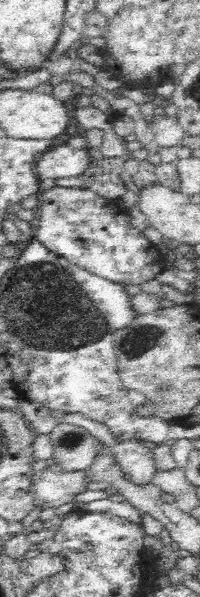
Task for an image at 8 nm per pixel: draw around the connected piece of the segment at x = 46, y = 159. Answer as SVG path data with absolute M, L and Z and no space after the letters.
M73 144L52 148L40 156L35 171L40 178L61 180L79 178L92 161L89 151L77 149Z

